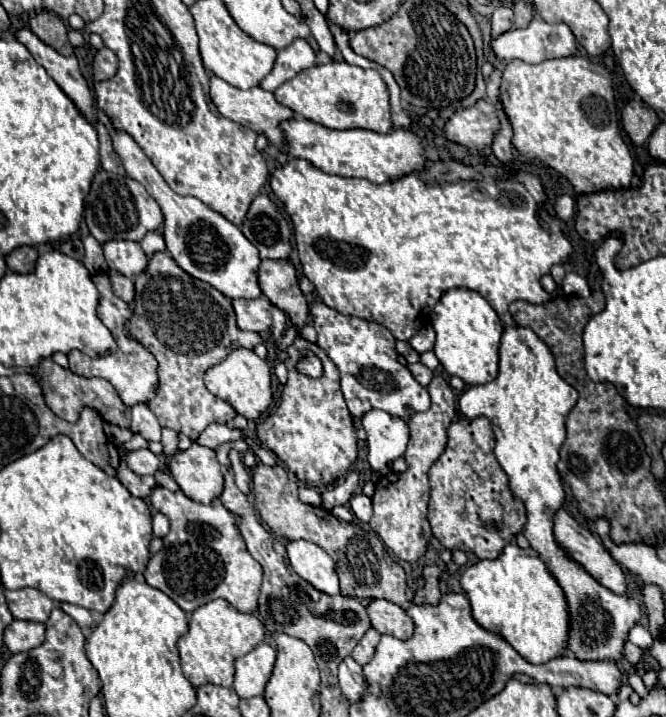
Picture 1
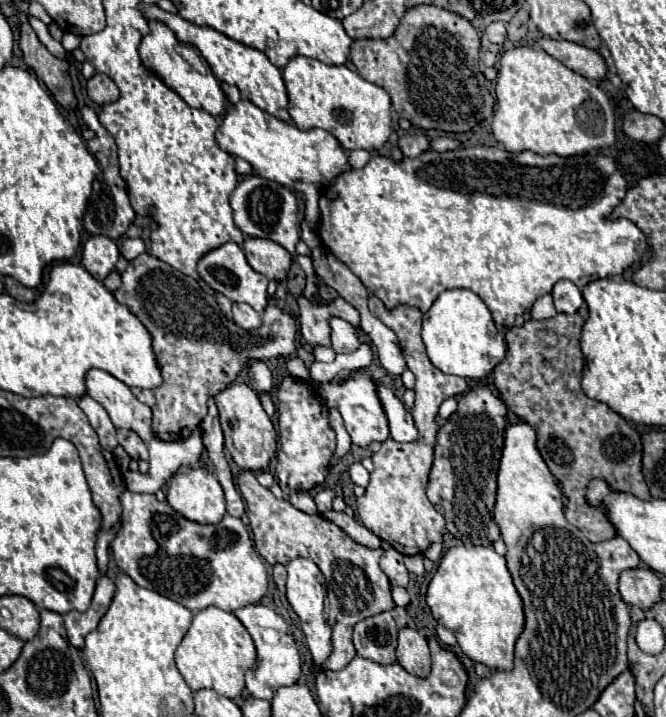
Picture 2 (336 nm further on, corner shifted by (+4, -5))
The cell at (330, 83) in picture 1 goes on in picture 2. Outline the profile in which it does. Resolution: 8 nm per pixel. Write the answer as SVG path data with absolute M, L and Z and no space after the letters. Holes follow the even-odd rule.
M295 56L283 68L283 80L289 94L289 116L301 130L323 128L333 134L345 150L377 150L391 134L389 94L347 66L329 66L315 58Z

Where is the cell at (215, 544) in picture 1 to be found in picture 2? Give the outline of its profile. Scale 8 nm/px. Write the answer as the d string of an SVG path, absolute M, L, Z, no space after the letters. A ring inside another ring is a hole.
M125 490L121 494L123 504L123 526L111 542L111 550L117 566L139 586L155 590L191 612L199 612L207 606L217 606L225 612L235 612L249 604L259 602L267 594L267 568L261 554L255 550L253 540L241 518L233 518L229 514L223 516L217 524L199 524L187 520L179 512L175 512L167 502L159 502L155 494L135 494Z

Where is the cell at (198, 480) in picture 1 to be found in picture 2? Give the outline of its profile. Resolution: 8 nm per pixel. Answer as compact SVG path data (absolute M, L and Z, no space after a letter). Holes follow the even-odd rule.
M207 468L177 472L171 478L167 502L185 518L201 524L217 524L225 516L223 488Z

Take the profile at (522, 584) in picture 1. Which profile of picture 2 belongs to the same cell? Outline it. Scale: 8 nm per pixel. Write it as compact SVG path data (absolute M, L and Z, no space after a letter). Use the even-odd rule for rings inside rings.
M453 546L441 558L427 588L427 604L433 616L453 630L461 650L493 670L511 670L515 642L525 626L523 600L513 584L507 562L493 548Z

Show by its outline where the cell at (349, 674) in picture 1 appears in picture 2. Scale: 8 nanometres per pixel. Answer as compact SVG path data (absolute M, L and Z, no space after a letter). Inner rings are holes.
M295 558L289 564L285 564L285 568L287 568L287 600L301 620L301 628L307 636L307 646L309 646L311 656L313 656L313 664L317 668L323 668L323 664L329 660L329 656L333 652L333 644L331 644L331 628L329 628L325 614L323 614L323 610L325 610L325 586L321 582L323 580L321 570L309 558Z

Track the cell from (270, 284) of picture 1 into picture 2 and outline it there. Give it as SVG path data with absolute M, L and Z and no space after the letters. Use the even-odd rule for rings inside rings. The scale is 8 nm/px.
M245 238L243 248L255 272L275 282L285 280L291 268L291 254L285 248L281 248L273 240L261 240L261 238Z

